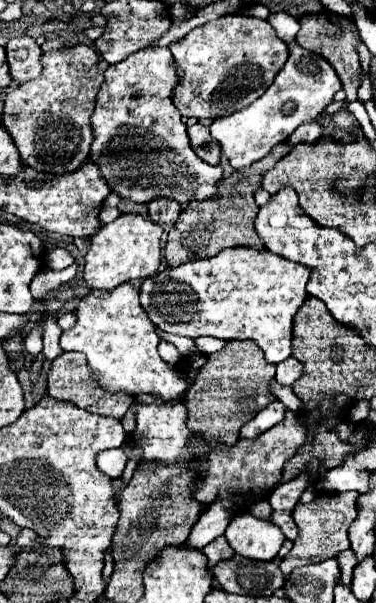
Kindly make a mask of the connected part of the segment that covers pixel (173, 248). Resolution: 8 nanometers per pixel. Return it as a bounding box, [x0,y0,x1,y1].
[165,145,287,267]

